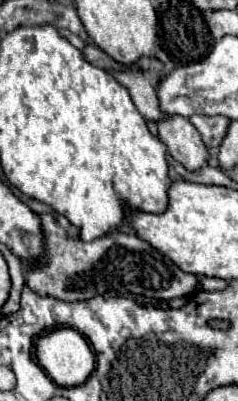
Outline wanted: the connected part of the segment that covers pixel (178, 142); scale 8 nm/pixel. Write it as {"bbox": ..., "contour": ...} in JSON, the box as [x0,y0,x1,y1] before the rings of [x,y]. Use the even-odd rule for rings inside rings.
{"bbox":[159,115,209,171],"contour":[[[171,115],[169,119],[163,119],[159,123],[159,139],[167,143],[173,159],[187,171],[199,171],[209,161],[209,151],[199,131],[185,117]]]}

